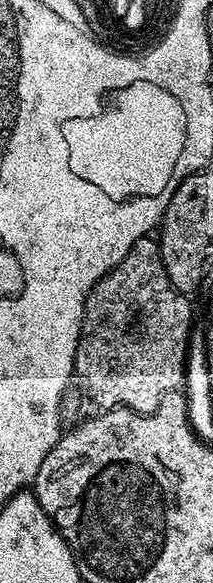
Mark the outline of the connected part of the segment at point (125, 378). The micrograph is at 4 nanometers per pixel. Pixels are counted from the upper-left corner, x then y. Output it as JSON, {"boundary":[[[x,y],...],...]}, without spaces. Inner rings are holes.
{"boundary":[[[150,236],[136,240],[136,244],[128,248],[128,256],[124,256],[116,268],[108,271],[90,289],[82,313],[82,334],[76,344],[74,374],[98,408],[103,411],[121,408],[135,410],[137,414],[151,414],[168,392],[183,389],[192,331],[190,301],[187,295],[175,288],[172,280],[168,280],[160,248]]]}

